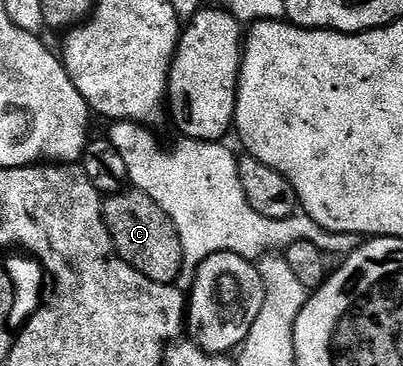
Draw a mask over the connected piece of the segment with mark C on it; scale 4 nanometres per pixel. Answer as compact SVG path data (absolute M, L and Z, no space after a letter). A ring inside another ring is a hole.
M127 189L108 196L103 203L103 218L109 227L115 251L125 261L130 261L141 275L162 285L178 282L183 272L183 248L177 235L177 227L149 195L136 189Z

